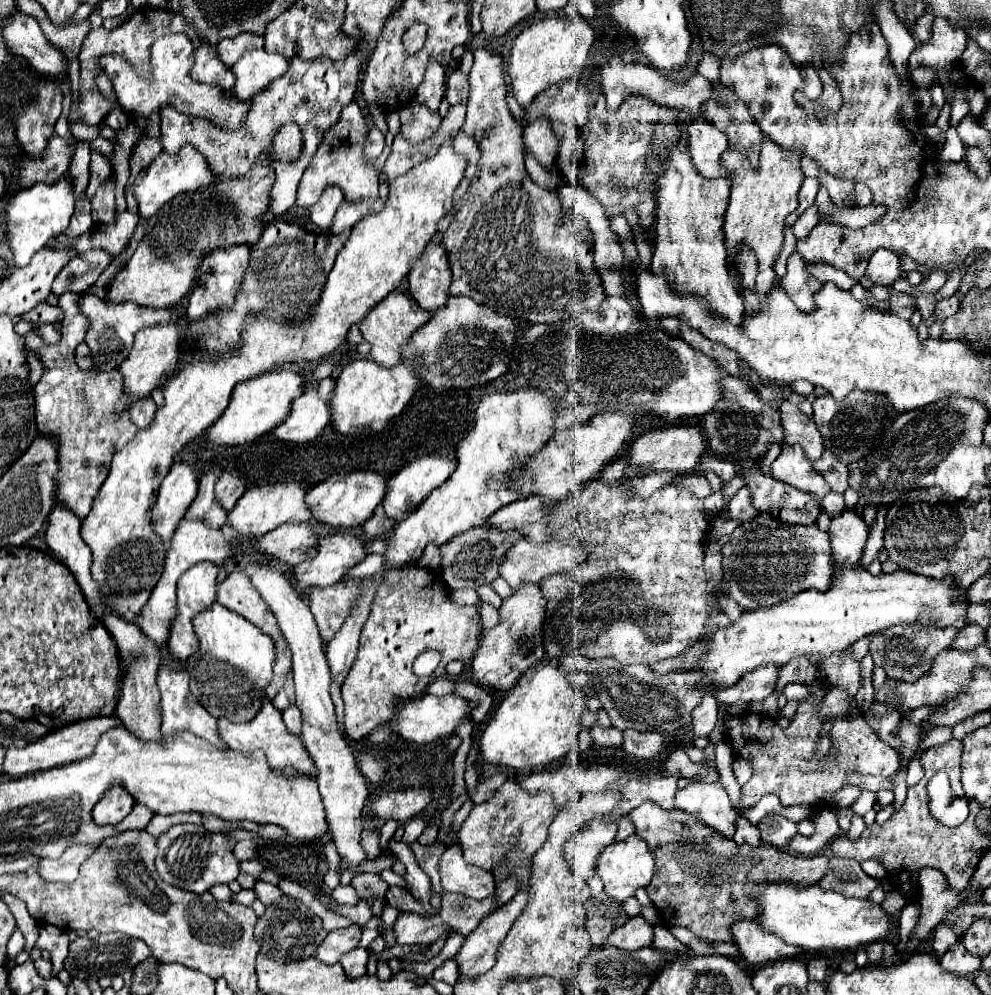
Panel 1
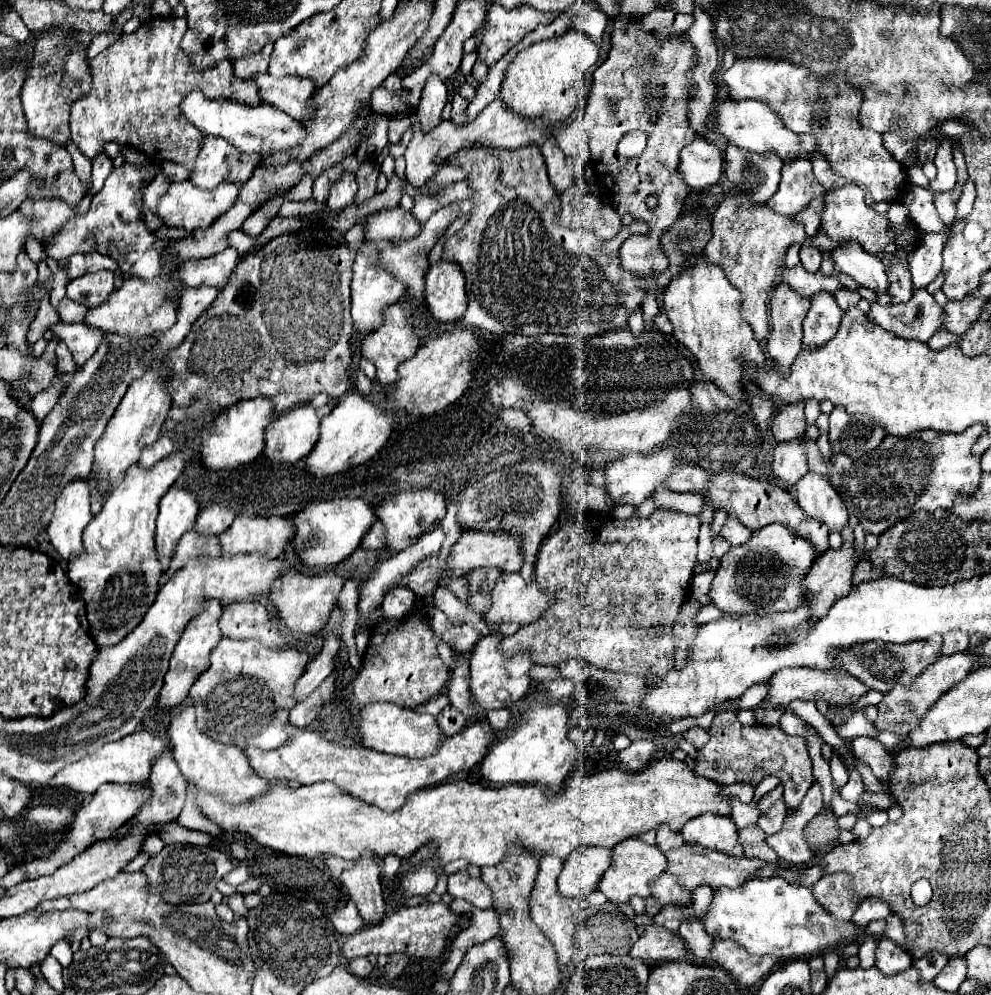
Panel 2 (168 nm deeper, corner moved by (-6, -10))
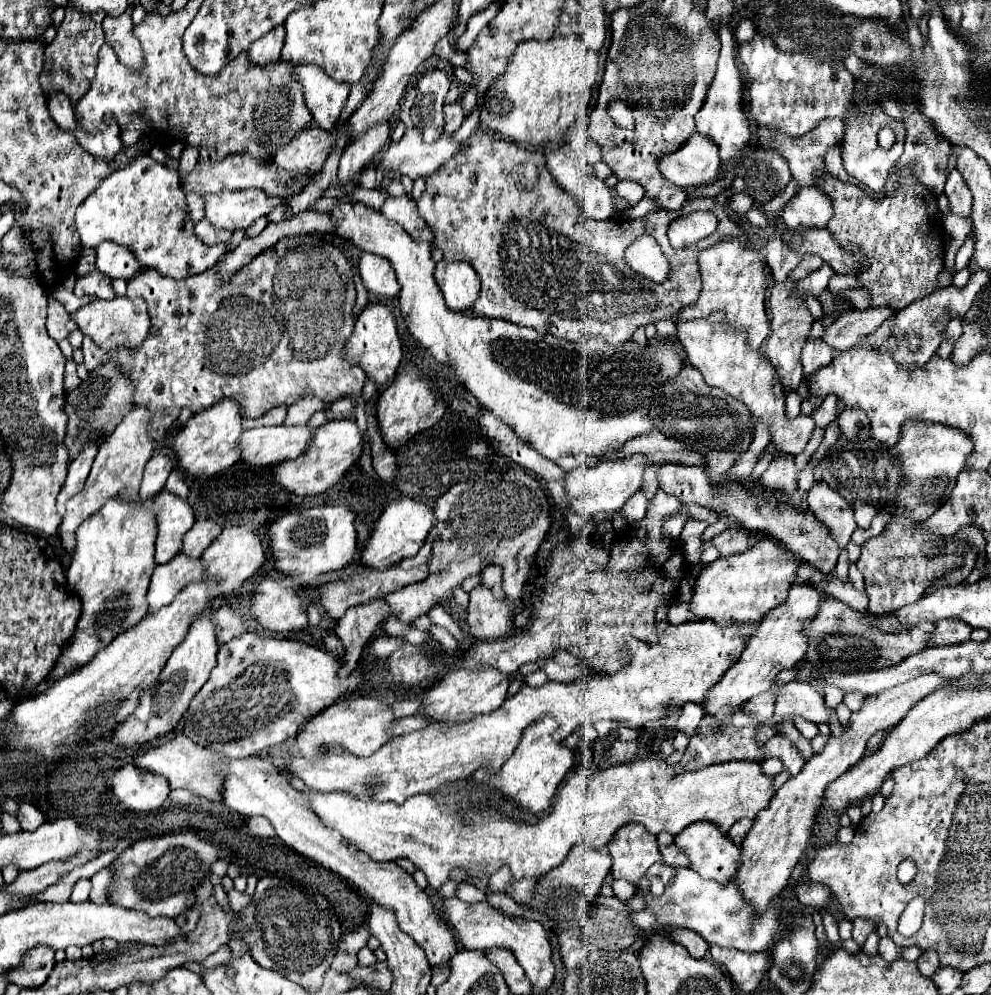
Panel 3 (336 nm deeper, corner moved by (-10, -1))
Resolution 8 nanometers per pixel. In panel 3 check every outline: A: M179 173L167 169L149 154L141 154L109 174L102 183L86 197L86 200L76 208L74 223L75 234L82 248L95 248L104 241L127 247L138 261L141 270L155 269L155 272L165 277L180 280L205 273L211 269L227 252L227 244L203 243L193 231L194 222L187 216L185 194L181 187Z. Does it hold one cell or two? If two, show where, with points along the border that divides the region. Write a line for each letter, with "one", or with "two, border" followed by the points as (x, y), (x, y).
A: one

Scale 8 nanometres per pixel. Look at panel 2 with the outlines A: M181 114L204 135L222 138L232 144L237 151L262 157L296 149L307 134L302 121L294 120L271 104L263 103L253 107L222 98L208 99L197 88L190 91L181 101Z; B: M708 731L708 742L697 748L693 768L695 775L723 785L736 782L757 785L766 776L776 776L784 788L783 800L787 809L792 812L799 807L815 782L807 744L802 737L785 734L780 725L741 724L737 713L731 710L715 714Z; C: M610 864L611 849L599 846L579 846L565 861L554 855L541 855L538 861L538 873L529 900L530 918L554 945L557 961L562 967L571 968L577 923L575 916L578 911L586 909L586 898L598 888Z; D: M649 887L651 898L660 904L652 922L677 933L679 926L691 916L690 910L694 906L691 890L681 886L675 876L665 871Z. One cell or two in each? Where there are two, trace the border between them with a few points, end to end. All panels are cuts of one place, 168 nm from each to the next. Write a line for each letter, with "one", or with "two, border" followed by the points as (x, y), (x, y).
A: one
B: one
C: two, border (563, 861), (562, 868), (557, 876), (557, 891), (564, 897), (585, 899)
D: two, border (660, 906), (679, 906), (689, 912)

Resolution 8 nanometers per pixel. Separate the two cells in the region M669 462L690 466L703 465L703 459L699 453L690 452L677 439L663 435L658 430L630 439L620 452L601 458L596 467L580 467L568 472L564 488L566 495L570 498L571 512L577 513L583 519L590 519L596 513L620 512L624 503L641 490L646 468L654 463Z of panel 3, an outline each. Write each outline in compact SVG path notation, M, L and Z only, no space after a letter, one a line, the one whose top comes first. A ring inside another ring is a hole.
M652 430L651 433L630 439L620 452L609 455L609 458L627 458L638 453L646 455L649 466L654 463L665 464L669 462L690 466L703 465L703 459L699 453L690 452L677 439L663 435L658 430Z
M638 453L627 458L601 458L596 467L580 467L568 472L564 488L570 498L571 512L583 519L590 519L596 513L620 512L632 495L642 488L642 480L648 468L646 455Z

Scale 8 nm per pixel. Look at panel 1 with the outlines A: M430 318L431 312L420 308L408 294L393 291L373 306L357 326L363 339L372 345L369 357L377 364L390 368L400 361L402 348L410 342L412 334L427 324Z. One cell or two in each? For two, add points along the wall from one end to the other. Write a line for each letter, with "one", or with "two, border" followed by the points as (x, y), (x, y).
A: one

